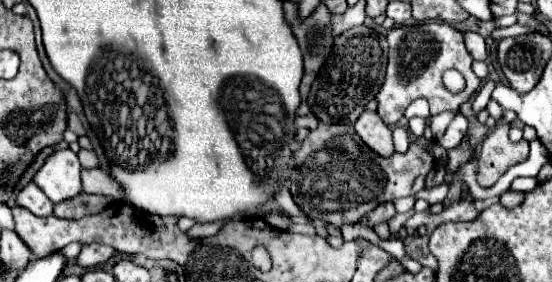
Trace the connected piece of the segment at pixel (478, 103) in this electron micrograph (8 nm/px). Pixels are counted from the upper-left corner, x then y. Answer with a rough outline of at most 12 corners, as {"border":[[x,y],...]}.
{"border":[[486,79],[472,101],[472,115],[488,105],[490,91],[496,87],[492,79]]}

